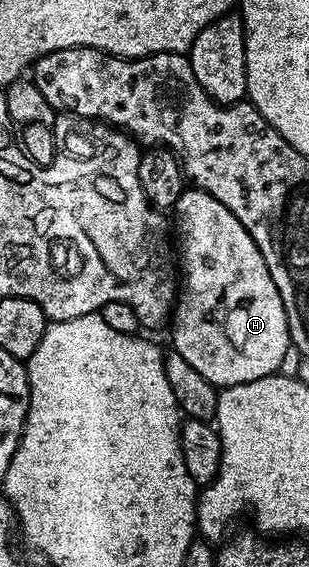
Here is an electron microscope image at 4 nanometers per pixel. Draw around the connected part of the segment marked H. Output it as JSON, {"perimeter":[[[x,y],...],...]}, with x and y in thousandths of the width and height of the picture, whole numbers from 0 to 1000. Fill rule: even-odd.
{"perimeter":[[[602,332],[589,346],[576,346],[566,377],[563,413],[579,439],[586,434],[595,443],[576,448],[589,496],[550,563],[553,616],[583,624],[589,635],[628,649],[628,656],[667,663],[667,670],[680,670],[680,677],[702,684],[796,677],[809,670],[896,658],[939,616],[932,559],[913,522],[900,522],[900,508],[887,508],[887,494],[861,473],[861,459],[835,430],[822,430],[809,409],[783,402],[770,381],[757,381],[757,374],[744,374],[718,353],[693,353],[693,346],[663,335]]]}

